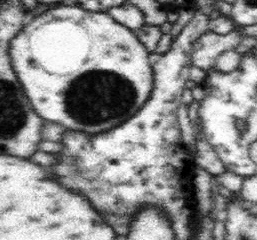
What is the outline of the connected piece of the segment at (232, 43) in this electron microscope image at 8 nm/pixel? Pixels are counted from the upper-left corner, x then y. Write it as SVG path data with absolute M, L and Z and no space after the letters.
M209 30L191 44L192 65L207 71L207 68L215 64L215 58L221 52L233 50L239 44L240 39L235 31L228 35L220 35Z

